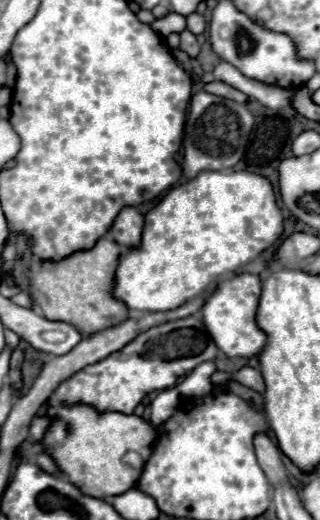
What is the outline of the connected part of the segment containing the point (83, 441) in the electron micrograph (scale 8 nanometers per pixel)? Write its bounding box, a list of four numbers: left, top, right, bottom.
[20,405,156,497]

